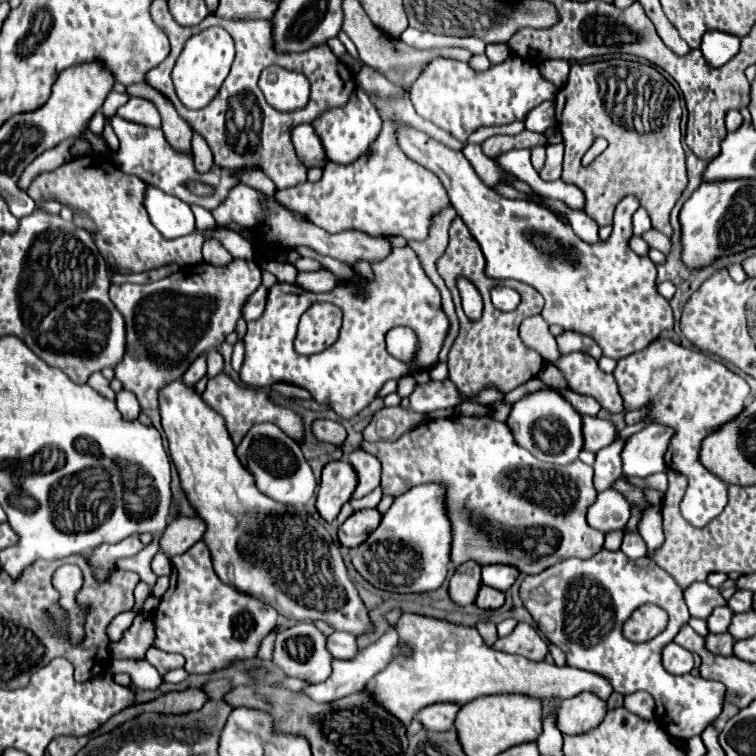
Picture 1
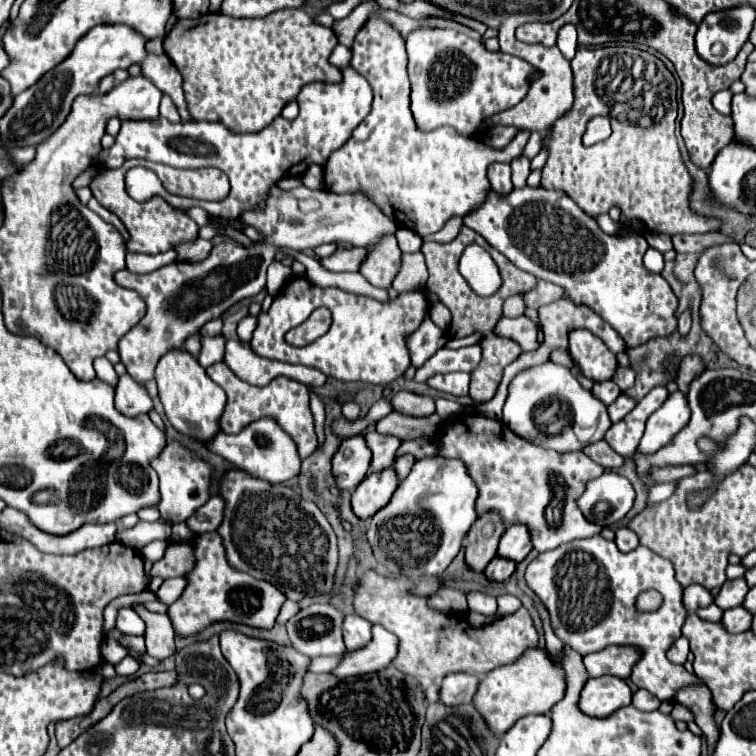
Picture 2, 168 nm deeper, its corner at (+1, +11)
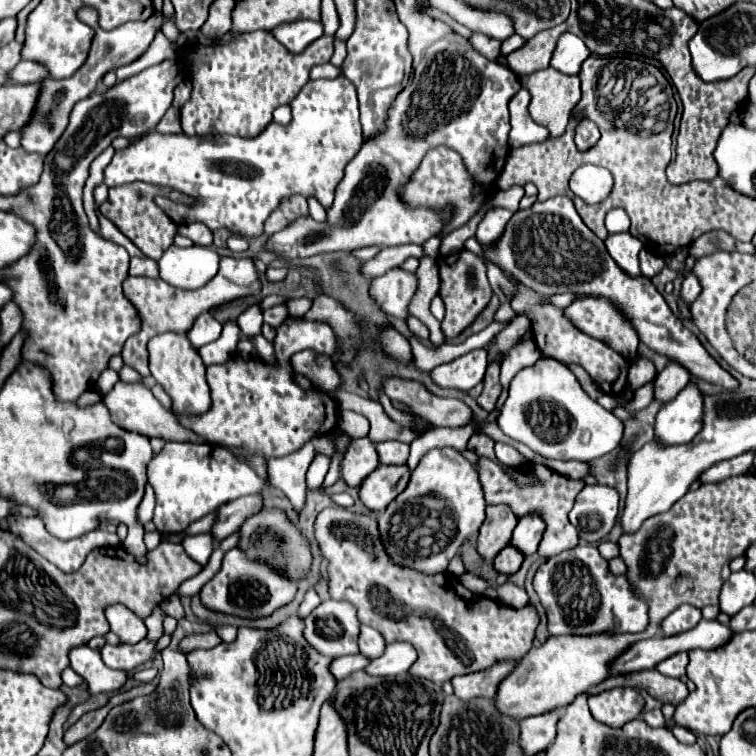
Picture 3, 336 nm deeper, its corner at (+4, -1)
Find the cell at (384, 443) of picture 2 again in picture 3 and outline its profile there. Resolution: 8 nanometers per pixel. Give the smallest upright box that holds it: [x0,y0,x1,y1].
[376,440,410,464]

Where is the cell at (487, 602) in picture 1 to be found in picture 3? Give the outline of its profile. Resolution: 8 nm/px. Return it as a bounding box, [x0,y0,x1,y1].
[494,544,524,574]

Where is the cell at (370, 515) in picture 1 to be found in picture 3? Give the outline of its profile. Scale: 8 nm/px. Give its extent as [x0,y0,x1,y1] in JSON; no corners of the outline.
[360,464,410,510]

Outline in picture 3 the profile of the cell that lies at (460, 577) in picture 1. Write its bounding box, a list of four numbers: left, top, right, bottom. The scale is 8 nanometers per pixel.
[478,504,518,560]

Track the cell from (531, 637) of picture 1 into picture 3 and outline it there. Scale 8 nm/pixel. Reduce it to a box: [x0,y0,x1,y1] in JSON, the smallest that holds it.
[314,506,540,682]

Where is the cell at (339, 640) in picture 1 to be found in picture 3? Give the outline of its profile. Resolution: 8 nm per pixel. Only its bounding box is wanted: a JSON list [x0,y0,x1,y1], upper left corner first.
[358,626,386,660]

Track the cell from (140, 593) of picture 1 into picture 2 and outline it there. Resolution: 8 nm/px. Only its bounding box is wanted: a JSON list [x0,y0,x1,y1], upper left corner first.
[141,540,167,562]

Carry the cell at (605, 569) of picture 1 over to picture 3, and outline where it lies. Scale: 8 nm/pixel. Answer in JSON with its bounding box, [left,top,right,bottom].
[534,544,648,636]

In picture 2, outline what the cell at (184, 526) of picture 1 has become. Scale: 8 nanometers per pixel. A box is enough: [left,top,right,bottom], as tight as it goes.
[187,496,223,534]

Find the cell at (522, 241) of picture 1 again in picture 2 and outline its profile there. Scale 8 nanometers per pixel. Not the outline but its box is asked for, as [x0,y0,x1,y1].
[463,186,677,350]

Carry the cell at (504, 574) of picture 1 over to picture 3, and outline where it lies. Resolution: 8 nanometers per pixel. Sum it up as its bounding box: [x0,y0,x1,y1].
[512,516,544,554]

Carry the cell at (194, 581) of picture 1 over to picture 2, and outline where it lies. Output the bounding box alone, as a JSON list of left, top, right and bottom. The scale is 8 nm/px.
[167,532,285,638]

